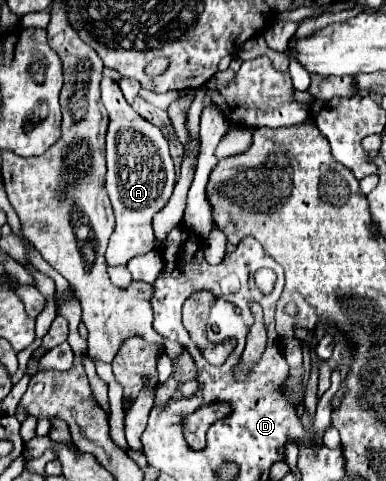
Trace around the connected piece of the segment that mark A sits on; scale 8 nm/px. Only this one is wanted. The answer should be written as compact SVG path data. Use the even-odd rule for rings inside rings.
M103 78L101 92L111 118L107 130L107 192L117 220L105 260L109 266L119 266L155 248L151 218L169 202L175 188L175 170L165 136L125 102L117 82Z

